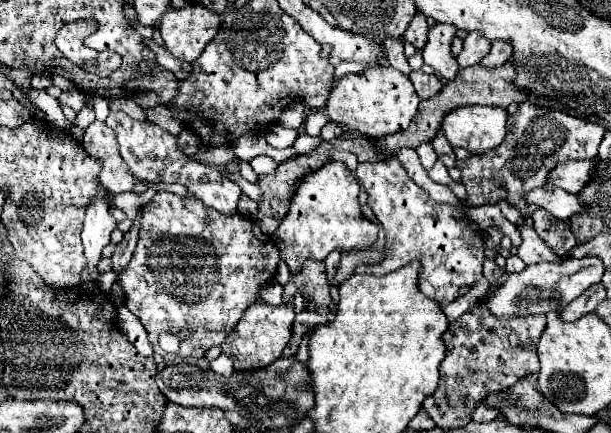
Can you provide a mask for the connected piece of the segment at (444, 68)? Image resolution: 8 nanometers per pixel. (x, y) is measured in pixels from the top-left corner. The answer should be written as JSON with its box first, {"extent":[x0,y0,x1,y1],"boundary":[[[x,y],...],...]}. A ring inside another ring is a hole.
{"extent":[423,23,459,81],"boundary":[[[437,23],[435,27],[431,27],[427,47],[423,49],[425,65],[433,67],[447,81],[455,79],[455,75],[459,73],[459,65],[451,55],[451,41],[455,33],[455,27],[447,27],[447,23]]]}

